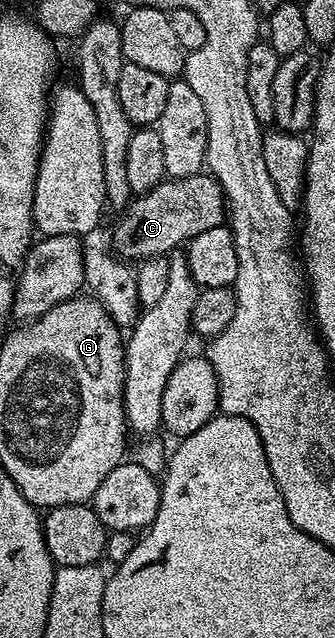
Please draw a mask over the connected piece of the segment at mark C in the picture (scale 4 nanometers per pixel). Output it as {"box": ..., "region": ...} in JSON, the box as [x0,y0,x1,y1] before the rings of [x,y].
{"box":[111,174,229,262],"region":[[[200,174],[176,180],[165,178],[157,186],[153,186],[153,190],[143,196],[135,196],[122,209],[120,216],[123,217],[116,222],[115,233],[111,236],[115,243],[114,251],[124,261],[138,262],[148,260],[150,256],[167,256],[178,249],[175,248],[178,244],[186,245],[197,234],[224,227],[229,209],[223,188],[214,176]]]}

